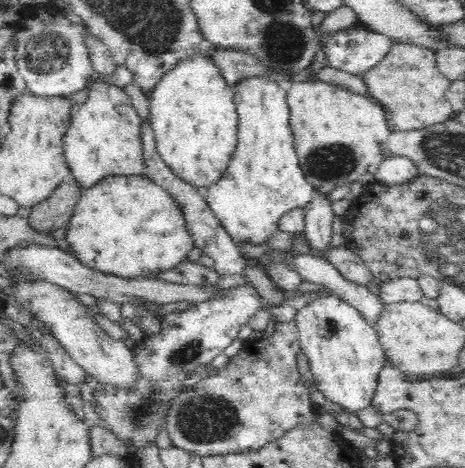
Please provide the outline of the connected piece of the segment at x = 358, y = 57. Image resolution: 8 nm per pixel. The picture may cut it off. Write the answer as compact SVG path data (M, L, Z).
M358 25L325 33L320 42L331 67L361 76L387 55L394 40L384 33Z

